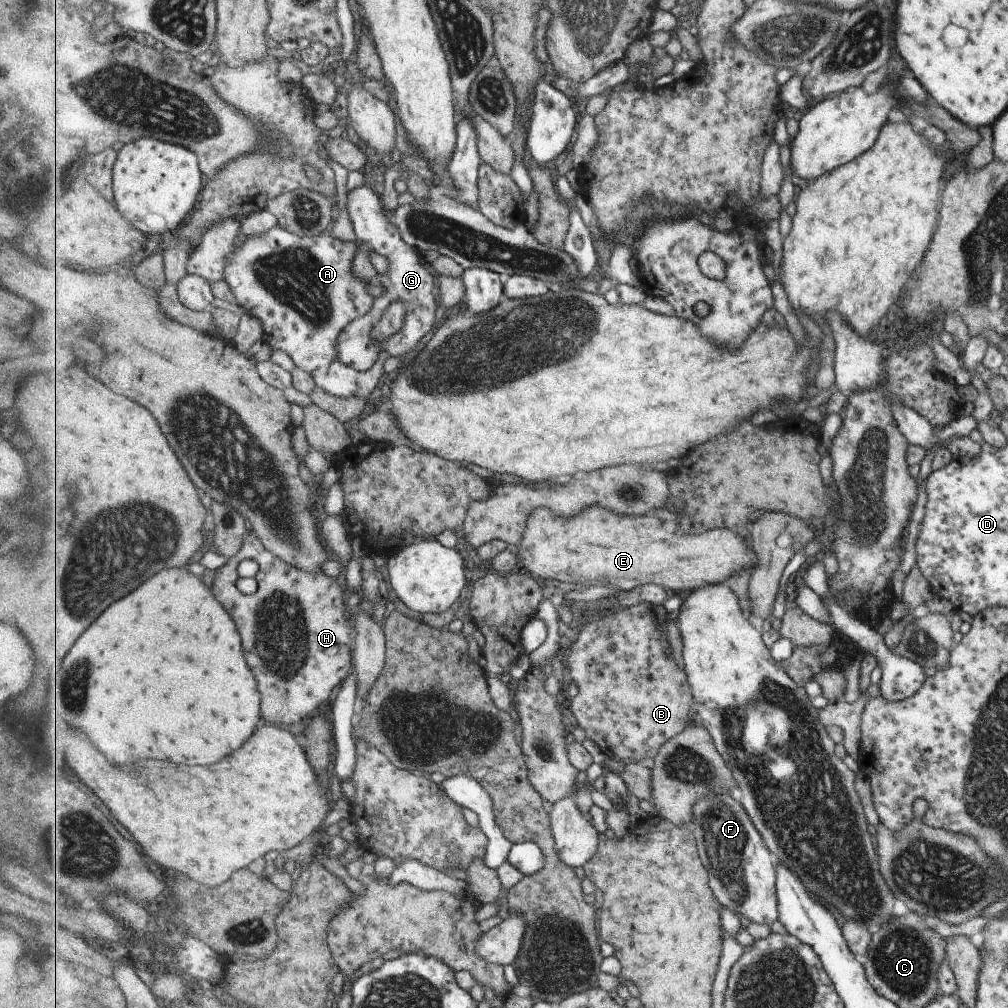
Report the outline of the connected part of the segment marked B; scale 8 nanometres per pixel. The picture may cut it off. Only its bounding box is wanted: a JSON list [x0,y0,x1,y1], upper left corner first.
[568,602,699,762]

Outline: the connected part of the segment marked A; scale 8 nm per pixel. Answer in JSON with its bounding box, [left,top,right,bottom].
[226,225,391,399]

